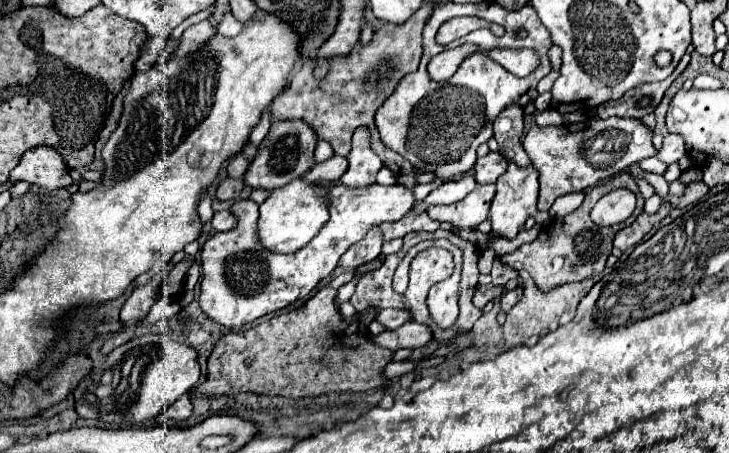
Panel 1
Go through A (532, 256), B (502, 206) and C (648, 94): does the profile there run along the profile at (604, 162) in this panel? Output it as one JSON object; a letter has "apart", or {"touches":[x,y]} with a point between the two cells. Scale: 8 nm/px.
{"A":{"touches":[595,185]},"B":{"touches":[538,189]},"C":{"touches":[616,116]}}

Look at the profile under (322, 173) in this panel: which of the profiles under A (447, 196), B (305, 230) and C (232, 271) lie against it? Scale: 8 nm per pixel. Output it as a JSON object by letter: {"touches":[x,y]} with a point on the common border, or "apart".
{"A":"apart","B":{"touches":[310,180]},"C":{"touches":[329,181]}}

